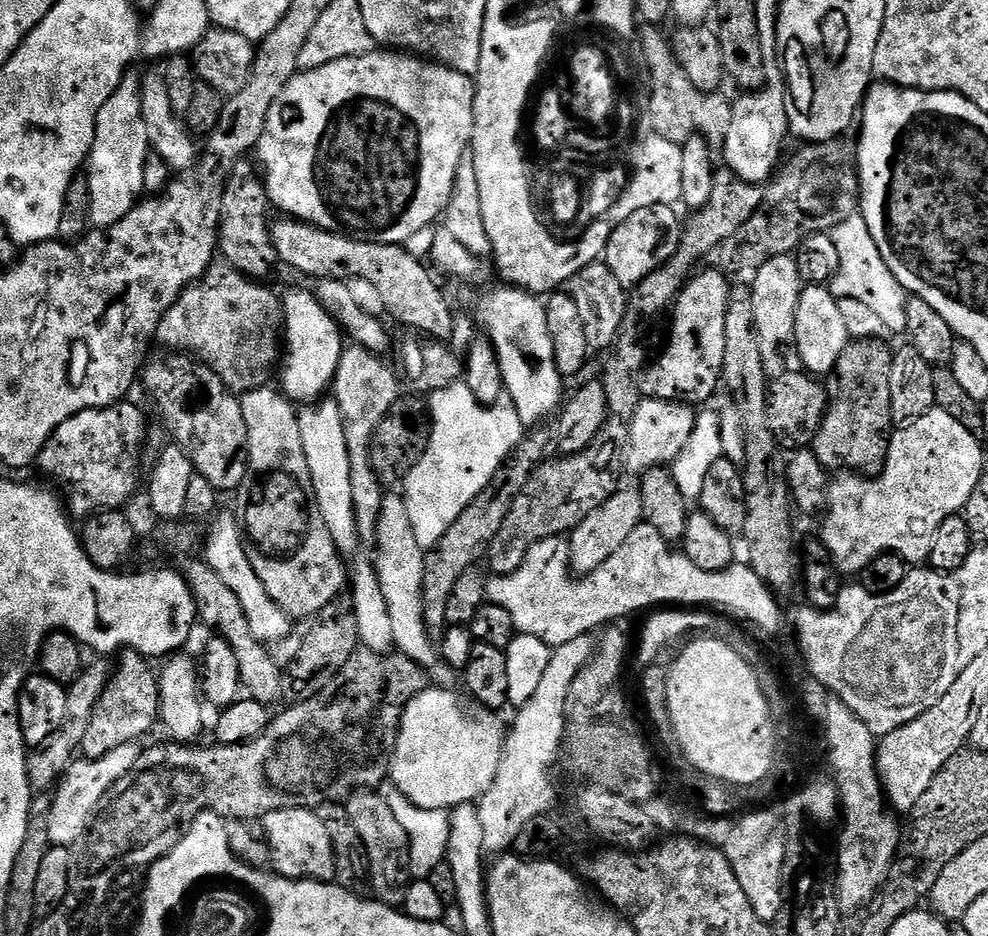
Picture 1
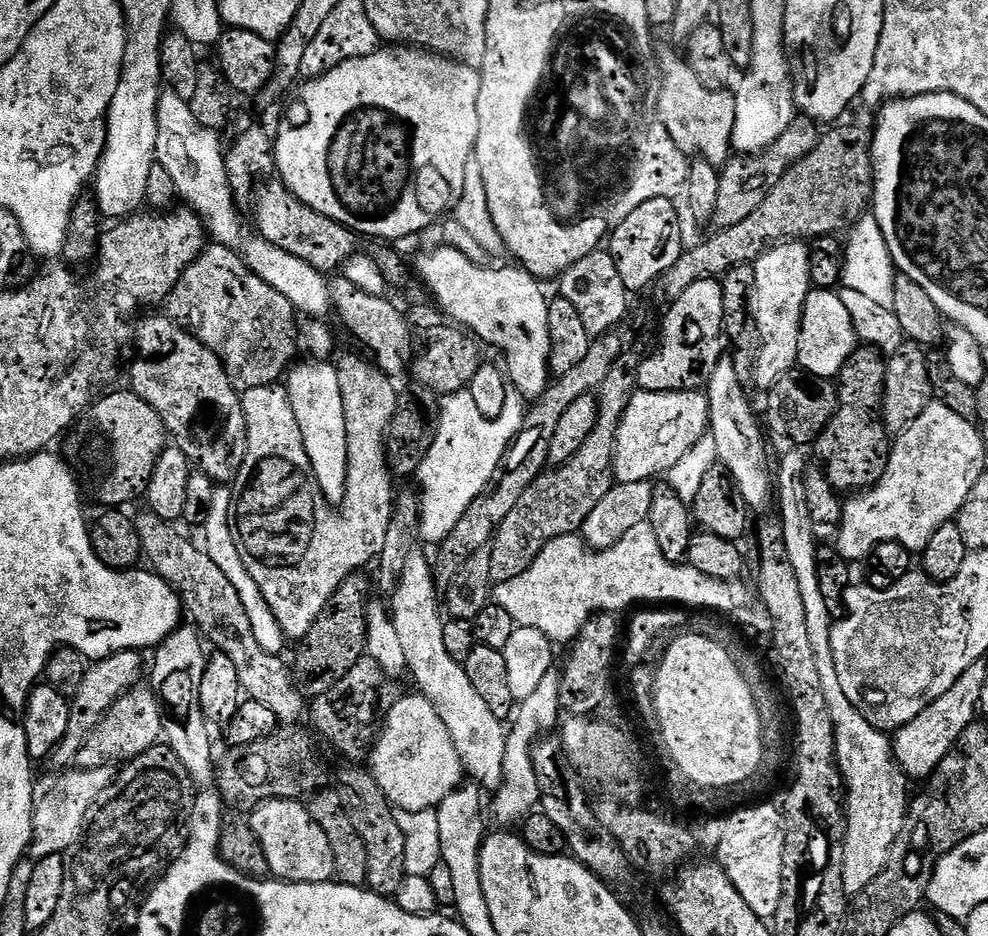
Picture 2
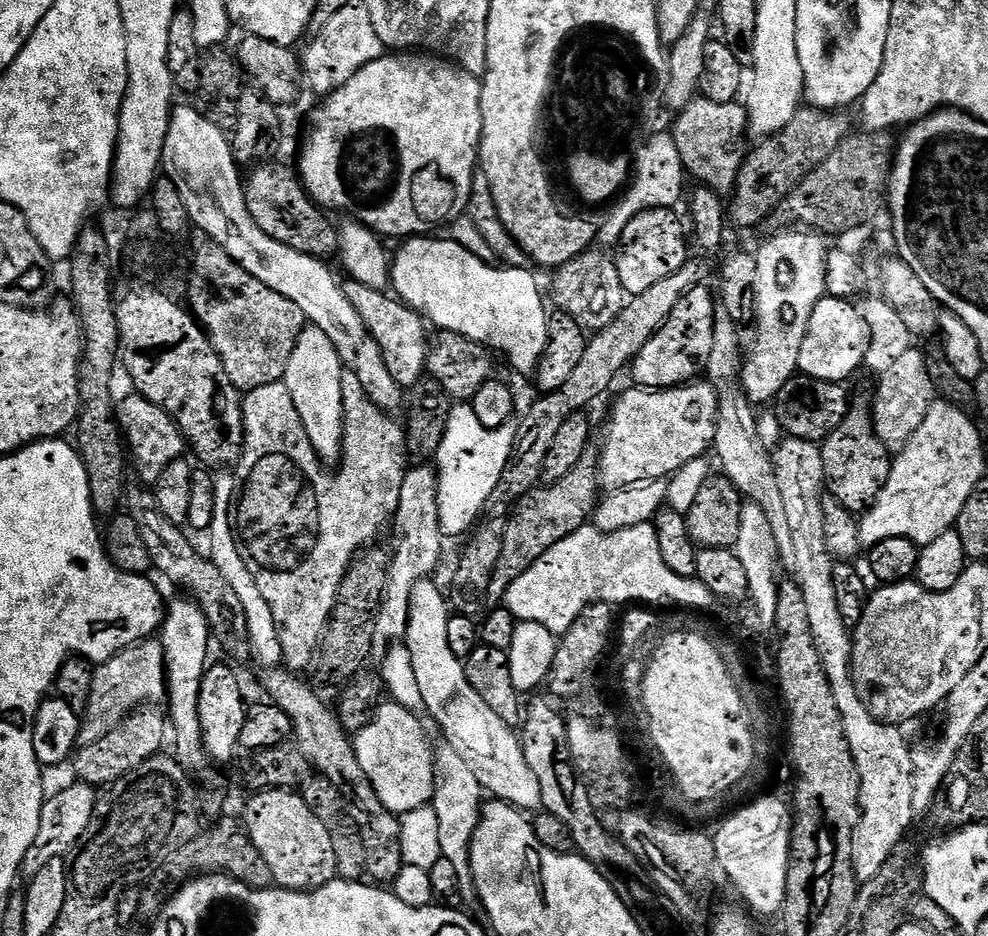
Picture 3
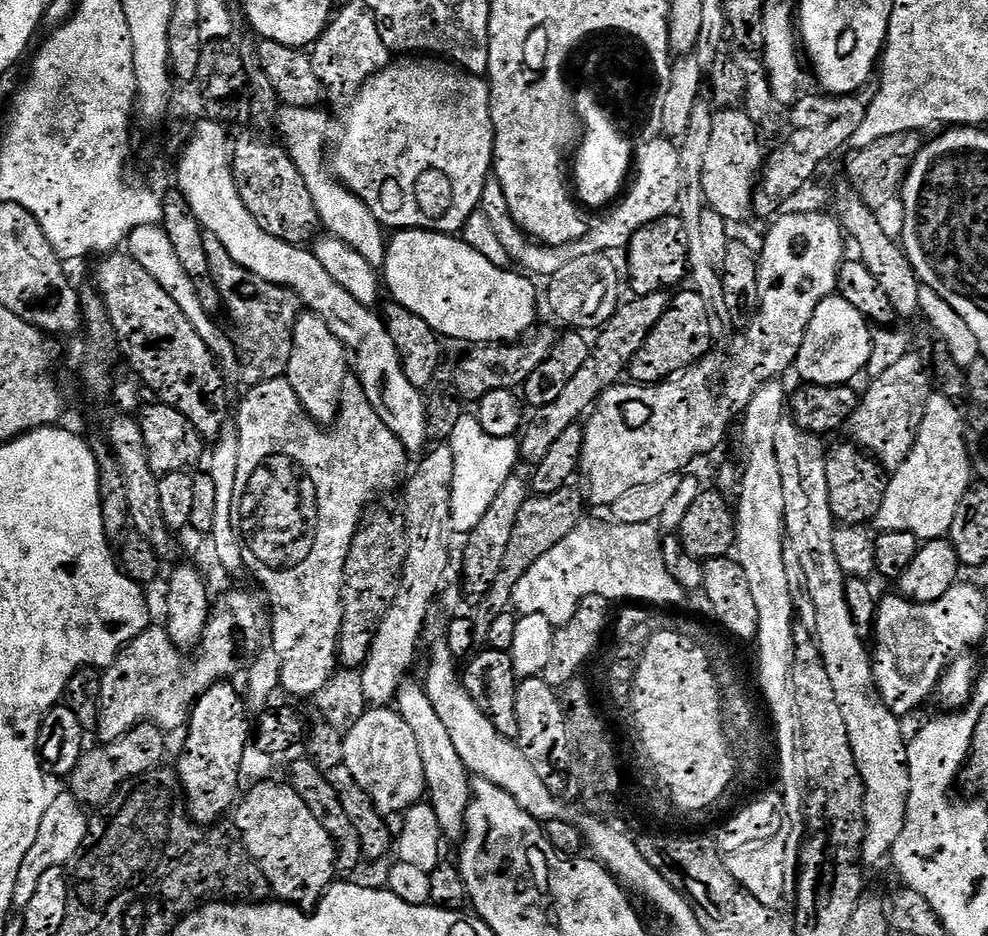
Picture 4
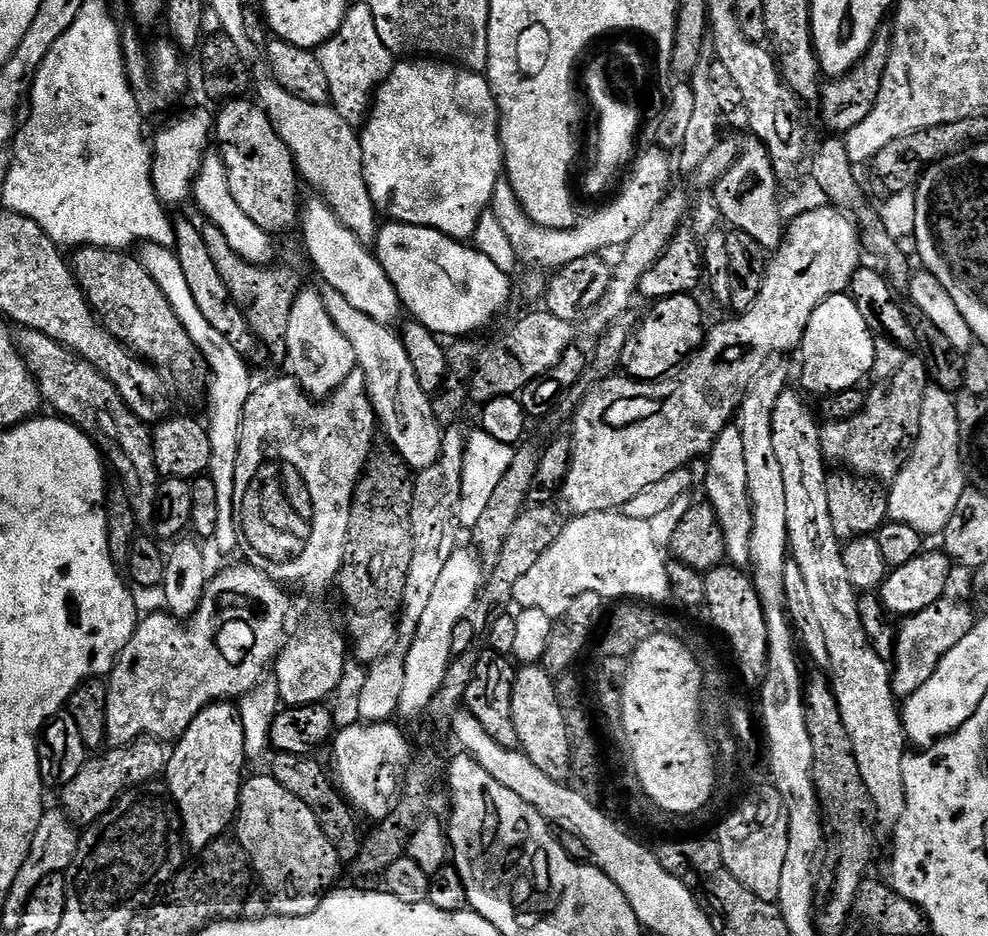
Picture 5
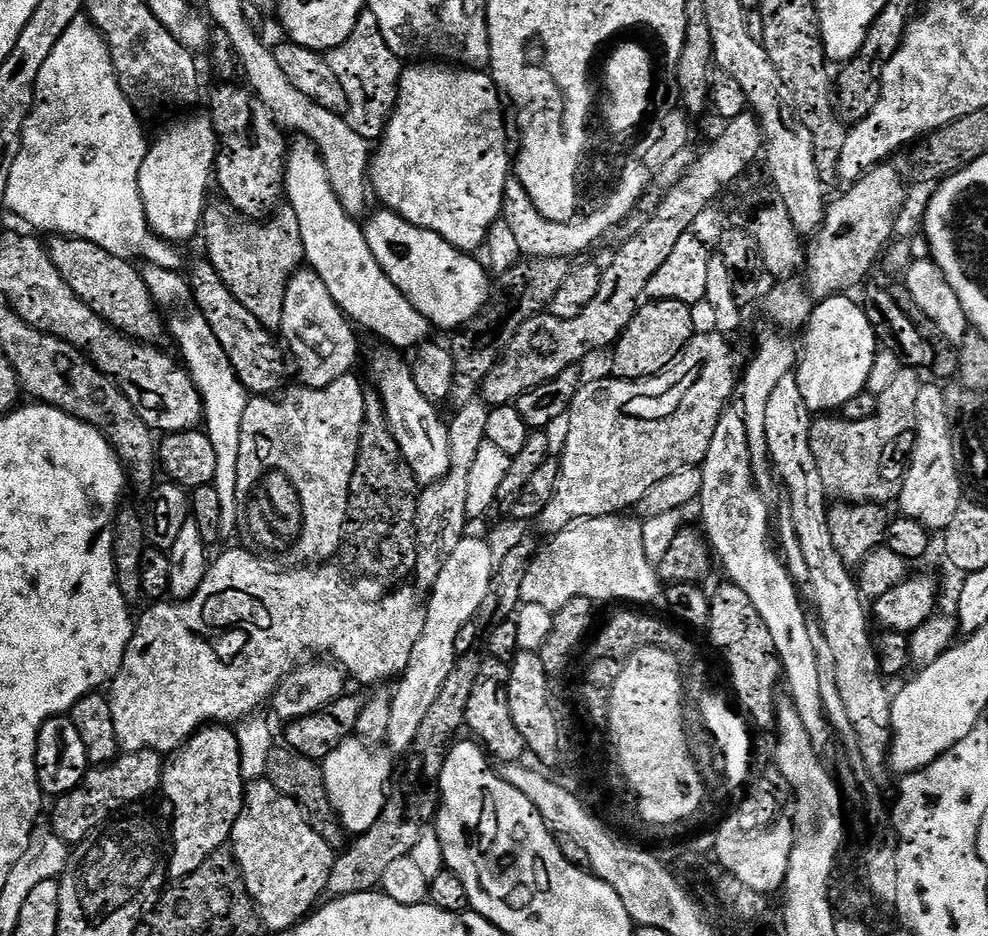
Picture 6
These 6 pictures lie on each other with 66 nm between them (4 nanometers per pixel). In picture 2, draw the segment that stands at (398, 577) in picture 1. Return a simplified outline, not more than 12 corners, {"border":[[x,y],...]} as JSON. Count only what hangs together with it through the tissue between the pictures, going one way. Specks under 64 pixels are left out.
{"border":[[405,555],[390,615],[408,672],[477,785],[504,783],[506,728],[442,642],[433,565]]}

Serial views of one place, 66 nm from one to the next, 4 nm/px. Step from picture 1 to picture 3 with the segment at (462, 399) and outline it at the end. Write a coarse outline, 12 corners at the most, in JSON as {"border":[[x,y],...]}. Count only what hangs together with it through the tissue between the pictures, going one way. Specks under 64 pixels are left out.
{"border":[[453,407],[440,449],[438,518],[467,533],[512,459],[518,428]]}

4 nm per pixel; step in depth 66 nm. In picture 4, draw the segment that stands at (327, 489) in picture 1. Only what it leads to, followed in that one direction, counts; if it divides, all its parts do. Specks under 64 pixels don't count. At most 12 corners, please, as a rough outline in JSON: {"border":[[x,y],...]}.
{"border":[[319,316],[292,335],[286,379],[309,421],[340,408],[350,360]]}

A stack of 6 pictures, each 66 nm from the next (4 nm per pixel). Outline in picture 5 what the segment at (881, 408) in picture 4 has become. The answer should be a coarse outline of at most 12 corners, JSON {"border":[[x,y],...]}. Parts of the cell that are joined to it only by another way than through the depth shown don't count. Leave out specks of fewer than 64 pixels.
{"border":[[909,355],[849,420],[820,429],[829,465],[891,482],[912,456],[928,366]]}

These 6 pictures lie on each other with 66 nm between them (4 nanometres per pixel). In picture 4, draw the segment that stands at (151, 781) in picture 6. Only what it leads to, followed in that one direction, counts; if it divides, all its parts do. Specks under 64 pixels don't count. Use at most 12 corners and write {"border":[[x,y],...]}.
{"border":[[139,724],[89,747],[70,795],[107,805],[126,781],[155,772],[165,733]]}

